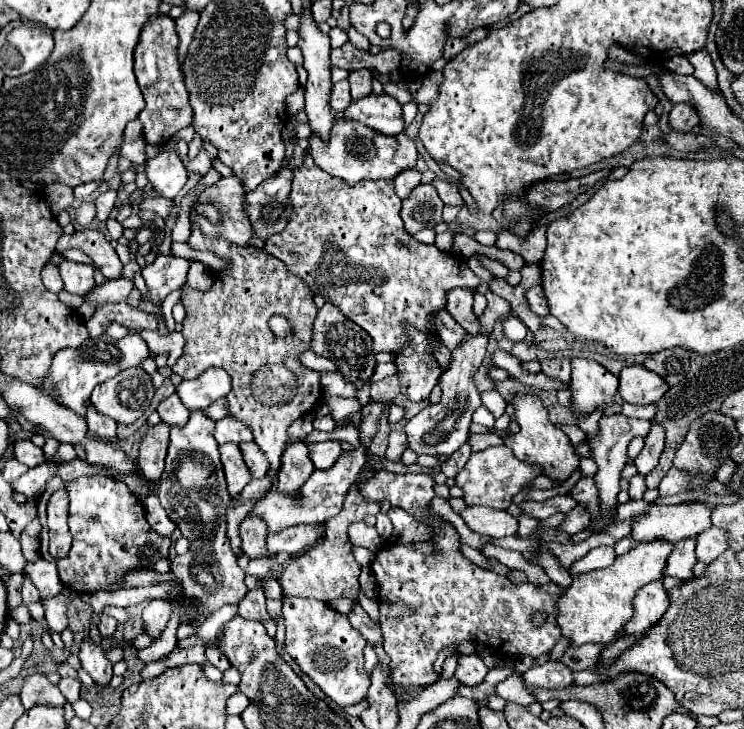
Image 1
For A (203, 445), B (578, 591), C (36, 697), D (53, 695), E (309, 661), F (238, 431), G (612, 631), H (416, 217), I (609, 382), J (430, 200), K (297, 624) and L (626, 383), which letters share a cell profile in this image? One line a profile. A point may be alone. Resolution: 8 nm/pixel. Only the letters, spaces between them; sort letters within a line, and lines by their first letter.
A
B G
C D
E K
F
H J
I
L

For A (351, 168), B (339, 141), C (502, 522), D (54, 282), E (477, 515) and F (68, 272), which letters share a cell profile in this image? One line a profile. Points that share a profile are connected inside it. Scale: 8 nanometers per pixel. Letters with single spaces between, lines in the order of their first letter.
A B
C E
D
F

